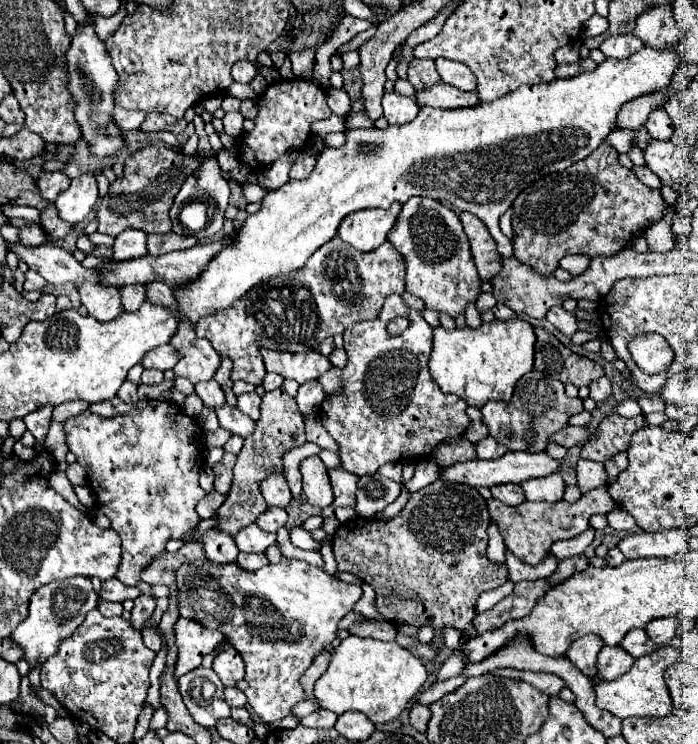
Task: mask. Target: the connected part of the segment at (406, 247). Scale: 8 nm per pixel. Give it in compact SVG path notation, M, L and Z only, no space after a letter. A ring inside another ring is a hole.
M412 196L398 214L388 242L404 256L406 292L420 298L428 310L446 312L452 318L464 316L468 302L476 302L482 294L482 280L476 272L474 258L460 218L442 202ZM436 250L436 258L430 258Z

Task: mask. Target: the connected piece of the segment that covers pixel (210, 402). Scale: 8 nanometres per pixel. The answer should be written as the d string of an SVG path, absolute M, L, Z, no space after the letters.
M208 380L208 382L200 382L196 384L196 394L202 398L202 402L216 410L220 408L222 404L226 404L226 398L224 398L224 390L220 388L220 384L216 380Z

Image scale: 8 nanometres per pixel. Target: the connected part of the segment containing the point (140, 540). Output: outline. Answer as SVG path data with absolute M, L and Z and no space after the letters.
M162 402L158 406L116 418L102 418L86 410L66 420L64 430L70 452L74 452L78 464L86 468L90 486L98 496L96 508L110 518L112 528L122 538L122 564L116 572L116 578L128 586L138 586L138 582L142 582L140 574L144 568L150 566L158 554L166 552L166 542L172 538L184 538L200 522L194 508L206 496L198 484L198 474L204 466L202 428L198 422L192 424L192 420L180 412L178 404Z

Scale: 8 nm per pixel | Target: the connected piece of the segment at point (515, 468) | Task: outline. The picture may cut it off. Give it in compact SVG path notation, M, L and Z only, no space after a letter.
M506 452L504 458L496 458L496 460L470 460L470 462L462 462L462 464L454 464L452 468L442 468L442 480L448 482L464 482L472 488L480 488L480 486L488 486L492 488L494 484L506 484L506 482L524 482L528 478L542 478L542 476L550 476L554 472L560 472L562 460L556 460L552 456L548 456L546 452L538 452L538 454L530 454L530 452Z

